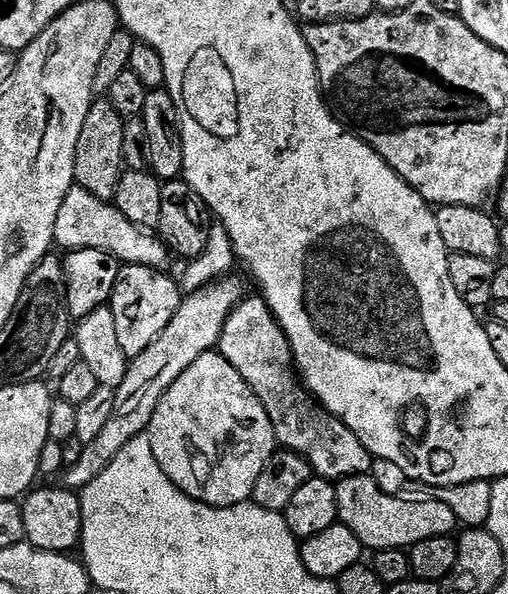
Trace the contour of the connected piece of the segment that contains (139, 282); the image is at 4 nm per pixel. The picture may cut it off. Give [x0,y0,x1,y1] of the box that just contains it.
[110,264,182,357]

